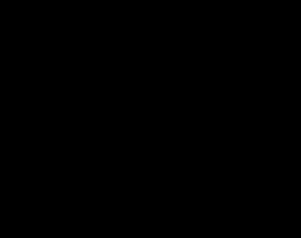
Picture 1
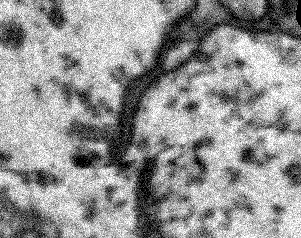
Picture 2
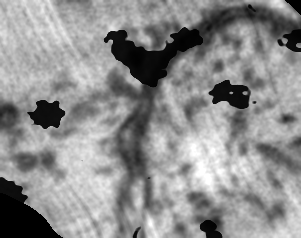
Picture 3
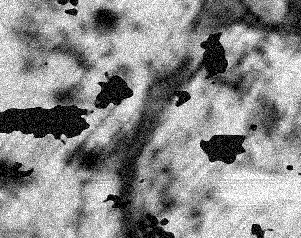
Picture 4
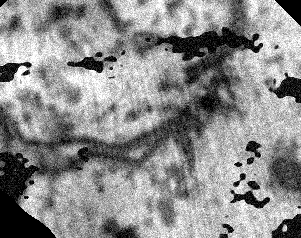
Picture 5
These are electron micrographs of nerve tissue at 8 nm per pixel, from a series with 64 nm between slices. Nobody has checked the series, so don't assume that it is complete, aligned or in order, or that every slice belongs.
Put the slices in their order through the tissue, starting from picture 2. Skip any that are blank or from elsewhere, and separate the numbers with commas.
2, 3, 5, 4

